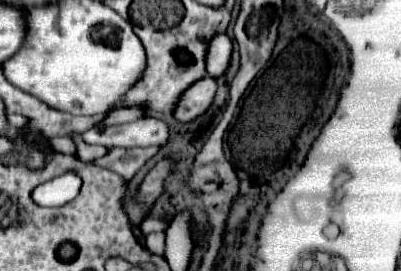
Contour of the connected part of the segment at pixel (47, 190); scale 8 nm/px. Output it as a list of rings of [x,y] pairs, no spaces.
[[[69,171],[48,183],[38,185],[32,191],[32,199],[34,199],[34,203],[38,203],[42,207],[62,207],[62,205],[68,205],[70,201],[74,201],[81,185],[81,178]]]

